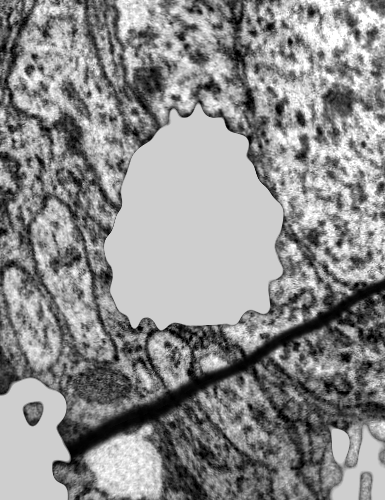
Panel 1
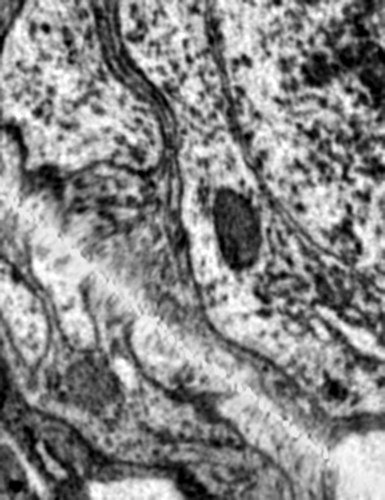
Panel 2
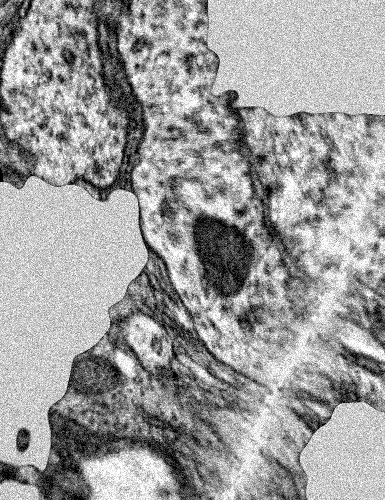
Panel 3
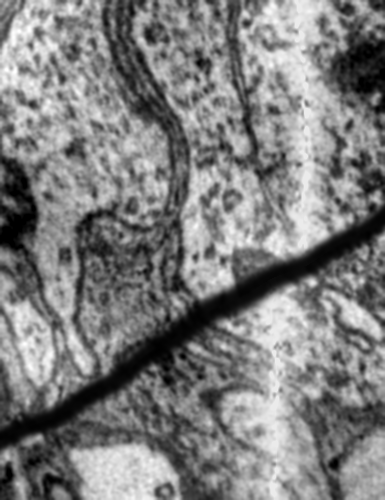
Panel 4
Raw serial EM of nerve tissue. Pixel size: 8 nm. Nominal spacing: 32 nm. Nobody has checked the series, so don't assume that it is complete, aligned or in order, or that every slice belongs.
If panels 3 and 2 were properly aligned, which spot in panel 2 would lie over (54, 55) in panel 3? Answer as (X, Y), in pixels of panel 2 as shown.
(53, 36)

